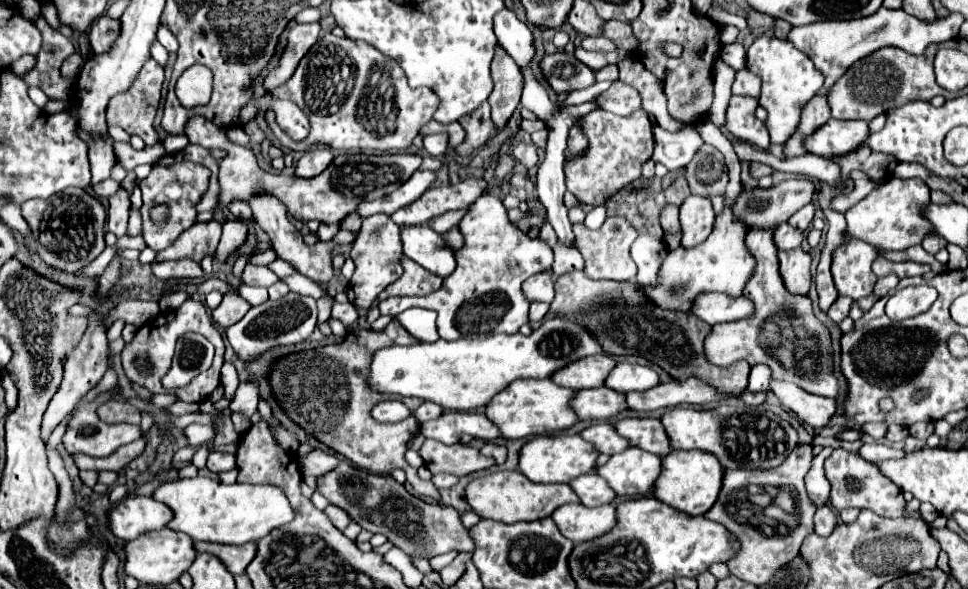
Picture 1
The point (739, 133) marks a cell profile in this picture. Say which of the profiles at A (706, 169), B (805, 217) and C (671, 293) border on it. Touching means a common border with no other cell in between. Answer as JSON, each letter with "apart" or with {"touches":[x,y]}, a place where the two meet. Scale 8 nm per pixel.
{"A":"apart","B":"apart","C":{"touches":[727,134]}}

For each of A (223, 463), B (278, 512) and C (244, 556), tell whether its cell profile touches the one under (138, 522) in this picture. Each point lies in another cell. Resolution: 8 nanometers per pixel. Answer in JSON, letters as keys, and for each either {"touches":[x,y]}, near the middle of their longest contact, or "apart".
{"A":"apart","B":{"touches":[167,506]},"C":"apart"}

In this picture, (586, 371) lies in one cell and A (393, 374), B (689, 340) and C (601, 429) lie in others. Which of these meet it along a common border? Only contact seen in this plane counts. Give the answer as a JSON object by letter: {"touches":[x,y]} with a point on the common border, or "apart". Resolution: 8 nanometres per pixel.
{"A":{"touches":[575,361]},"B":{"touches":[611,354]},"C":"apart"}

